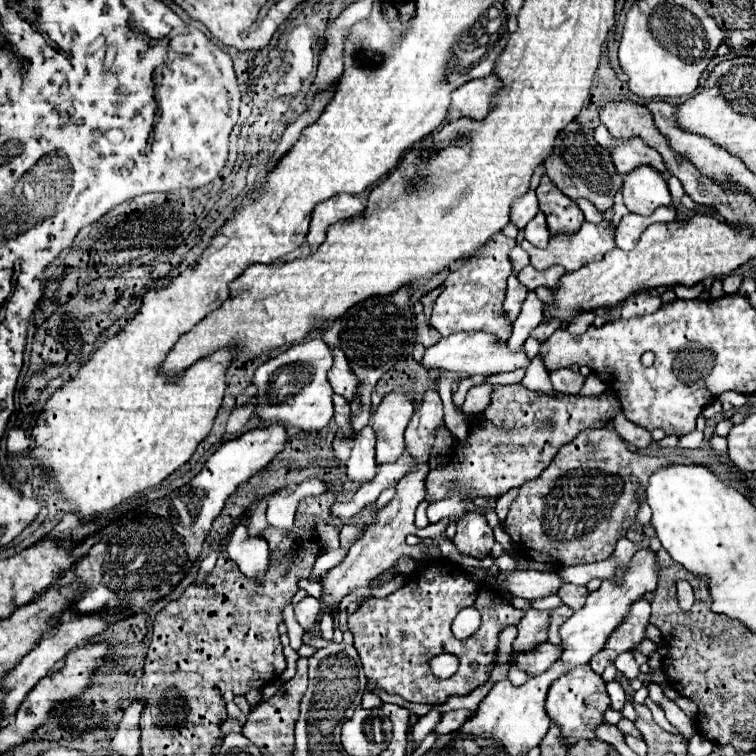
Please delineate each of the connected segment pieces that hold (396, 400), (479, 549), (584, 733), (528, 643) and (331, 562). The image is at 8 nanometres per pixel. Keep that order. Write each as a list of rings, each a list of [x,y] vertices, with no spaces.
[[[391,392],[375,408],[371,426],[377,434],[377,464],[395,462],[403,450],[403,432],[415,412],[415,404],[405,392]]]
[[[467,512],[463,518],[459,518],[453,544],[459,548],[459,552],[469,554],[473,558],[489,554],[495,544],[495,538],[485,516],[481,516],[479,512]]]
[[[589,664],[575,666],[571,672],[563,674],[563,678],[555,680],[555,684],[549,688],[547,700],[545,700],[545,710],[551,718],[551,722],[561,728],[561,738],[567,748],[571,748],[573,744],[577,744],[583,738],[595,740],[597,738],[595,728],[605,724],[603,714],[605,714],[605,710],[609,710],[609,706],[611,706],[611,700],[605,690],[605,682],[599,674],[591,672]]]
[[[527,610],[525,618],[519,622],[519,634],[513,642],[515,652],[529,652],[533,646],[547,642],[549,632],[549,610]]]
[[[340,546],[337,550],[328,551],[321,554],[321,556],[317,559],[317,562],[314,564],[310,582],[316,582],[317,578],[321,574],[340,564],[346,555],[347,551],[342,546]]]

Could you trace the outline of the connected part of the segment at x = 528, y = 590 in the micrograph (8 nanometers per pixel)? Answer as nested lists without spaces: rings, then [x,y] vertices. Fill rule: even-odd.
[[[519,570],[509,574],[507,586],[509,594],[537,600],[551,594],[557,594],[565,580],[555,572],[537,572],[537,570]]]

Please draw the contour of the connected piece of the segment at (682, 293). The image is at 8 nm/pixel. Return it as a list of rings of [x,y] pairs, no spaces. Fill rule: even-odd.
[[[677,284],[677,286],[675,286],[677,298],[683,298],[683,300],[699,298],[703,292],[705,292],[705,286],[703,286],[703,284],[697,284],[697,286],[683,286],[683,284]]]

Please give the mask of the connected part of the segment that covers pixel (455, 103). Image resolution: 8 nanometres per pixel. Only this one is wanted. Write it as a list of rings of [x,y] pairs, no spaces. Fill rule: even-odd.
[[[495,74],[481,80],[471,80],[453,92],[451,108],[459,110],[463,116],[479,120],[489,114],[491,106],[495,104],[495,92],[499,92],[501,86],[499,76]]]

